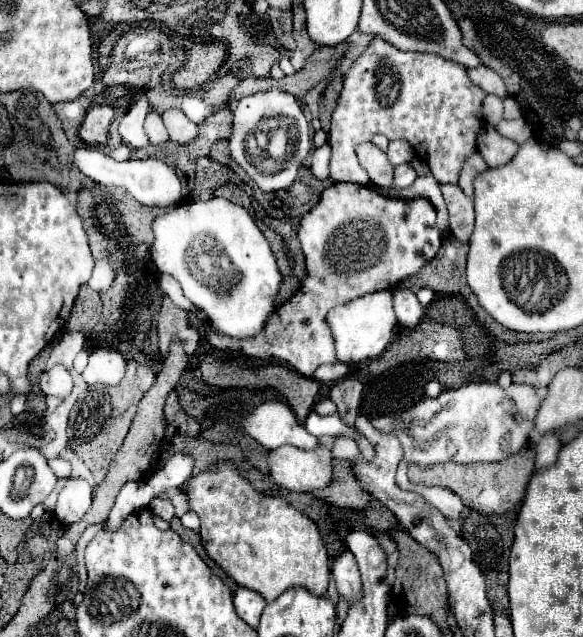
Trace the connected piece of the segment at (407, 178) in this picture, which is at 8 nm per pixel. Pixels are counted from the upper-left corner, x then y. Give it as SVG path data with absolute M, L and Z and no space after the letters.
M409 163L395 167L395 183L393 183L393 187L405 189L405 187L411 187L413 181L415 181L415 169Z

